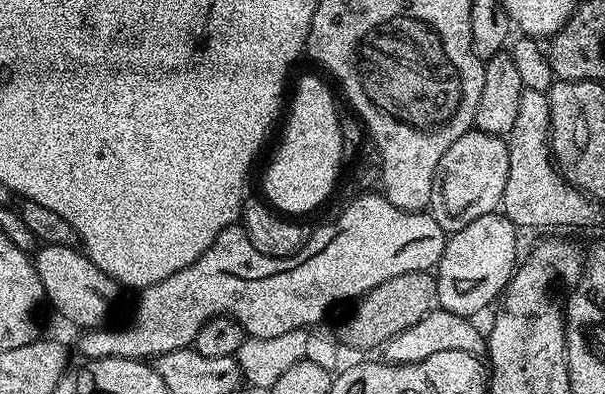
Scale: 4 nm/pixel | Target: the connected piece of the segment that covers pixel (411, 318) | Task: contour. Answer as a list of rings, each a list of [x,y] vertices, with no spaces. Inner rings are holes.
[[[414,271],[391,277],[356,302],[357,307],[343,327],[343,337],[357,349],[376,350],[427,315],[434,308],[437,298],[435,278],[428,271]]]

